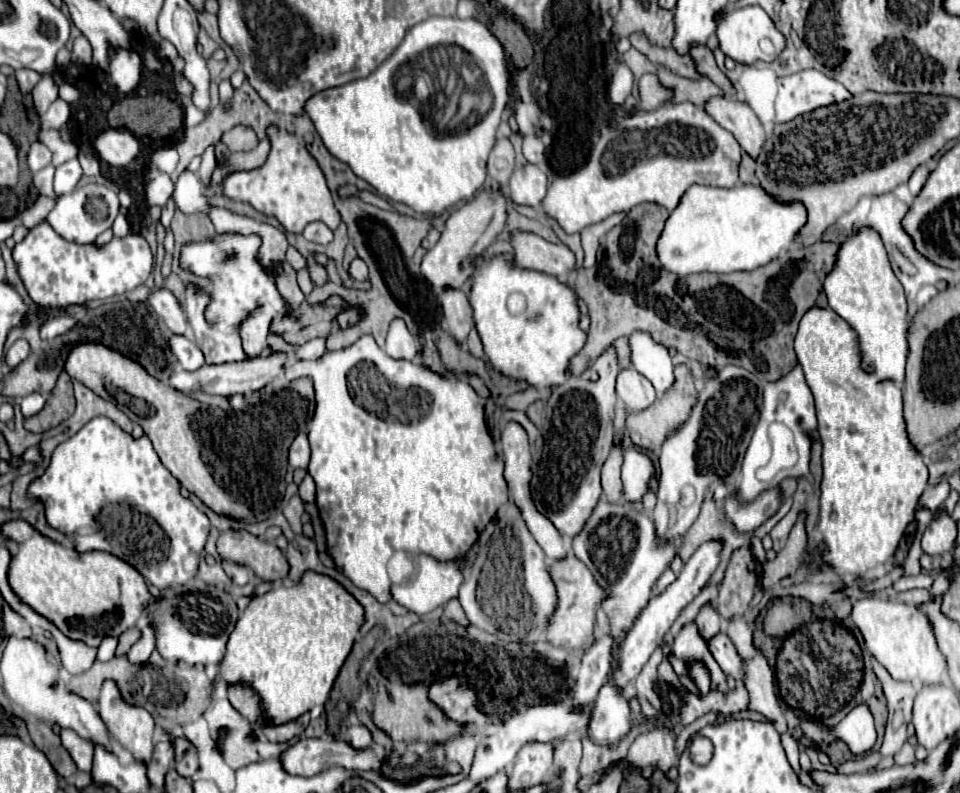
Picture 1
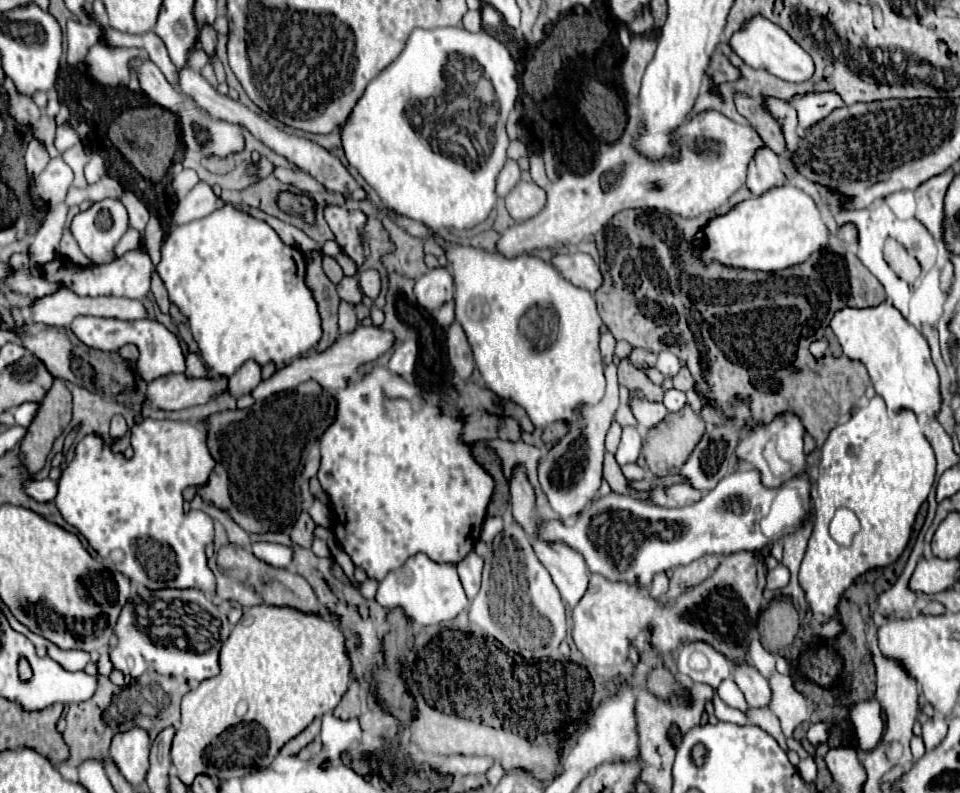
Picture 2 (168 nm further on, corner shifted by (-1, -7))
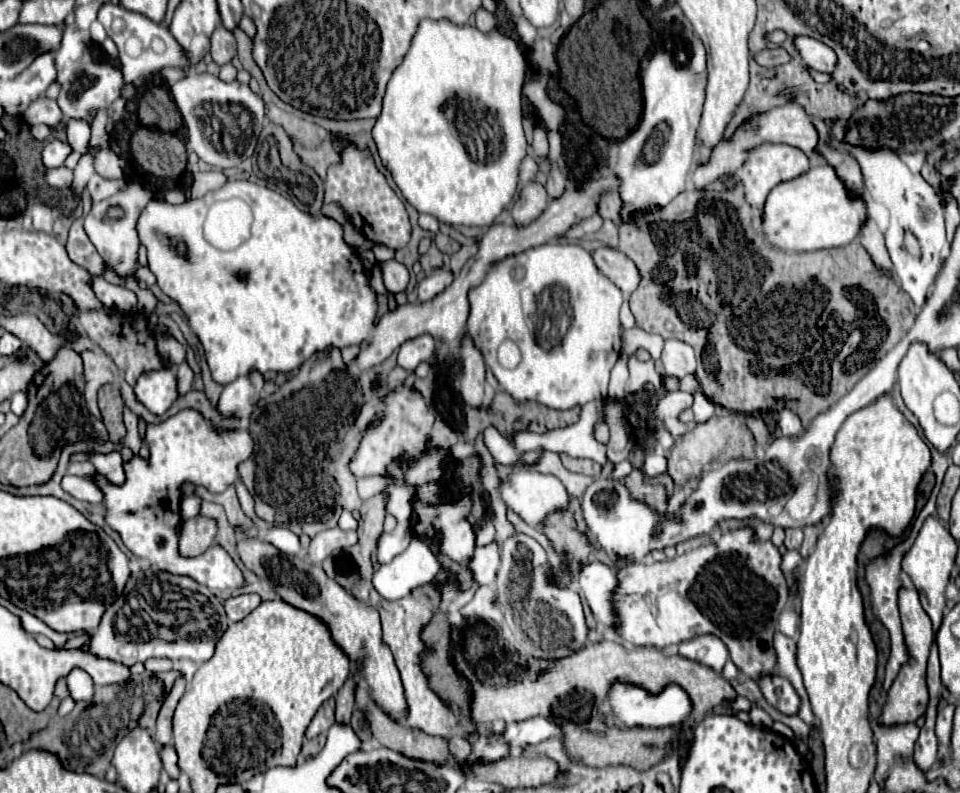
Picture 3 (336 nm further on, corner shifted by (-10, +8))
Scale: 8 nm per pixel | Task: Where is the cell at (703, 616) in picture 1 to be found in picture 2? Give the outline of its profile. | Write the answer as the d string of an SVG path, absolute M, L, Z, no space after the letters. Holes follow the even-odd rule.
M697 640L681 646L677 656L677 668L691 680L705 682L717 688L725 678L729 678L733 664L711 644Z

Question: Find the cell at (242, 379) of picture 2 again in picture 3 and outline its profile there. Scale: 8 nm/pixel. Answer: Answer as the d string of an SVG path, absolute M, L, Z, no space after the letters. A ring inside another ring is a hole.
M250 373L248 377L240 377L240 381L234 381L232 385L226 385L222 389L216 409L222 417L250 419L252 411L258 407L260 397L264 395L262 389L264 389L264 379L260 373Z

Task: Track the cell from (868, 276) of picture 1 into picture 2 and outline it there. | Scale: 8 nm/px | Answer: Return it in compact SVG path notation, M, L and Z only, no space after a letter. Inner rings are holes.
M885 300L869 308L845 306L833 314L831 328L843 348L843 354L867 368L875 392L885 400L891 412L909 408L915 414L937 414L941 404L939 376L931 362L927 340L891 302Z

